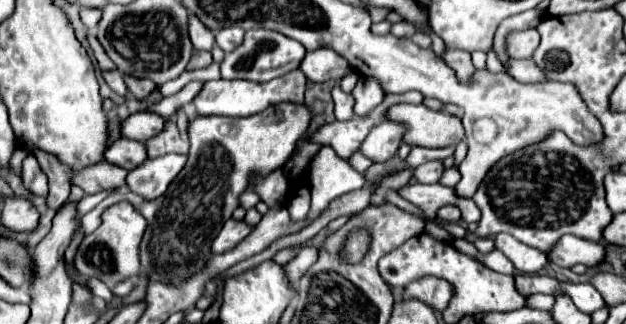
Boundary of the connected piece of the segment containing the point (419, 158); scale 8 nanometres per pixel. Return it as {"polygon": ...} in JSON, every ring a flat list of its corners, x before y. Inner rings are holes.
{"polygon":[[415,146,415,148,411,148,411,154,407,156,407,164,411,168,417,168,417,166,429,162,429,160,445,160,447,156,453,156,453,152,455,152,455,148,451,148,451,146,449,148,439,148,439,150,429,150,429,148]]}

